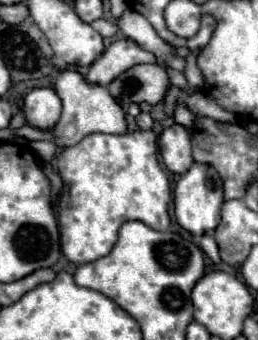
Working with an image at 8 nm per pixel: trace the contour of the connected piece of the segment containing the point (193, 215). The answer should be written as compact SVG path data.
M198 164L194 166L178 180L174 188L174 212L176 212L176 222L188 230L192 236L200 238L204 232L212 232L216 224L220 224L220 208L222 208L222 180L218 172L208 166L208 164Z

